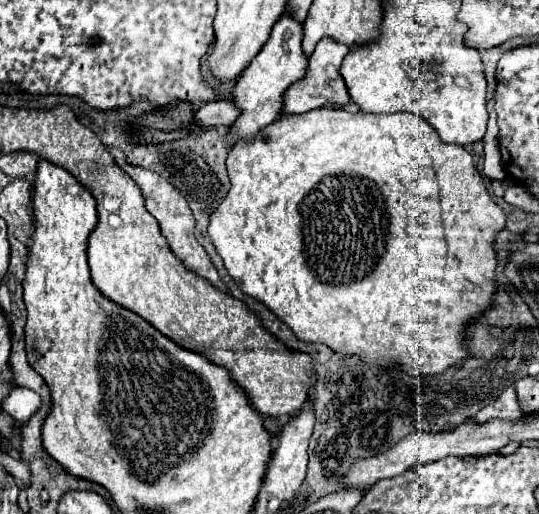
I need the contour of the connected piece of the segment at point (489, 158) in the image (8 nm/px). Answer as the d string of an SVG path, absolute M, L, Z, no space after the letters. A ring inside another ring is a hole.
M489 101L489 105L487 105L489 107L489 121L487 121L487 133L483 137L483 143L485 143L483 173L491 181L503 181L507 177L507 173L503 173L503 165L499 161L499 143L497 143L499 129L497 129L497 117L495 117L495 111L493 111L493 103L495 101Z

